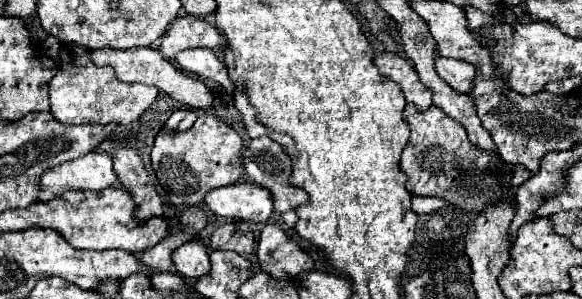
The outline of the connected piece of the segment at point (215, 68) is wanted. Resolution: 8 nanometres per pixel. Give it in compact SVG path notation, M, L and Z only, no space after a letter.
M192 47L192 49L184 49L180 51L180 55L176 55L178 65L194 75L200 77L208 77L216 83L220 83L228 93L232 93L234 83L228 79L226 67L224 63L216 57L214 51L208 51L206 47Z

